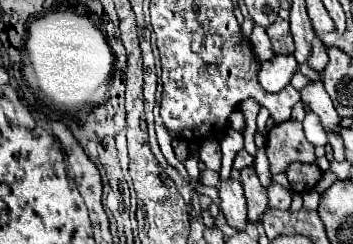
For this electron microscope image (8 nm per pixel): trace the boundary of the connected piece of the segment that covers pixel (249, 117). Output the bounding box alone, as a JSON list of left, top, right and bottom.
[239,98,261,158]

